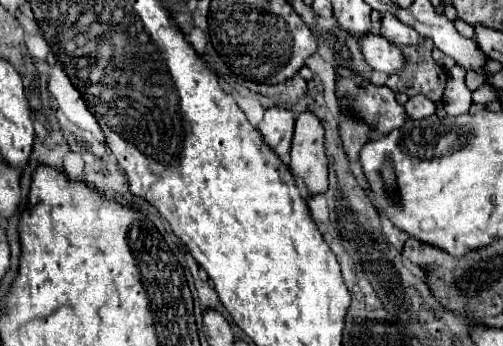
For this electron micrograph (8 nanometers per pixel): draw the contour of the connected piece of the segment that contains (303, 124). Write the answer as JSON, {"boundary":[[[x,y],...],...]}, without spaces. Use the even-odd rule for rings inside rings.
{"boundary":[[[304,112],[296,118],[296,130],[290,150],[290,168],[302,178],[306,190],[314,196],[328,188],[328,160],[324,152],[324,128],[320,120]]]}

